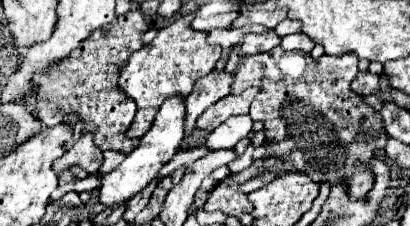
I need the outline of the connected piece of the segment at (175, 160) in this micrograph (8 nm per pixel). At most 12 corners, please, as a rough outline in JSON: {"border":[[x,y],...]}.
{"border":[[202,147],[178,150],[163,166],[157,176],[159,181],[181,167],[186,168],[211,150]]}

